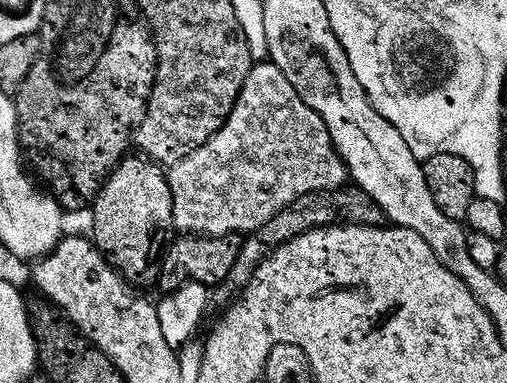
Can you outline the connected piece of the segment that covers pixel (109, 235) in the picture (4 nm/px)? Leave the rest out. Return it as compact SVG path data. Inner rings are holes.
M146 156L131 157L120 160L91 203L89 237L126 282L136 288L154 287L175 230L173 200L164 167Z

